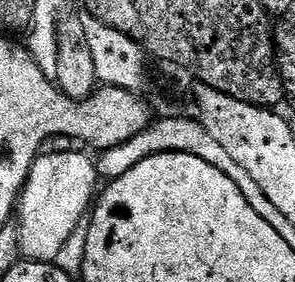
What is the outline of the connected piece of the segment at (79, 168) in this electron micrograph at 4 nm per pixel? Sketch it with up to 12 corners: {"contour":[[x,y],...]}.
{"contour":[[83,152],[36,159],[17,205],[23,260],[53,262],[92,211]]}

